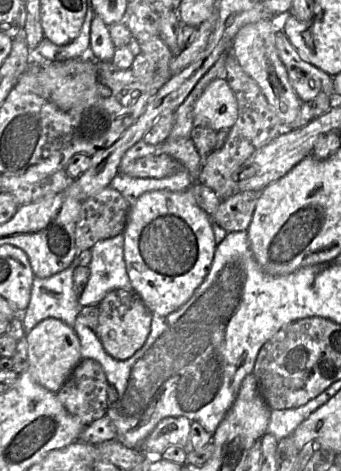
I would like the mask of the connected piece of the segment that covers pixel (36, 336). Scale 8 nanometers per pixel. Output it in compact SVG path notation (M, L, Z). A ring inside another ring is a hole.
M46 318L24 336L28 345L28 371L33 380L57 393L81 361L80 342L73 328L56 318Z

